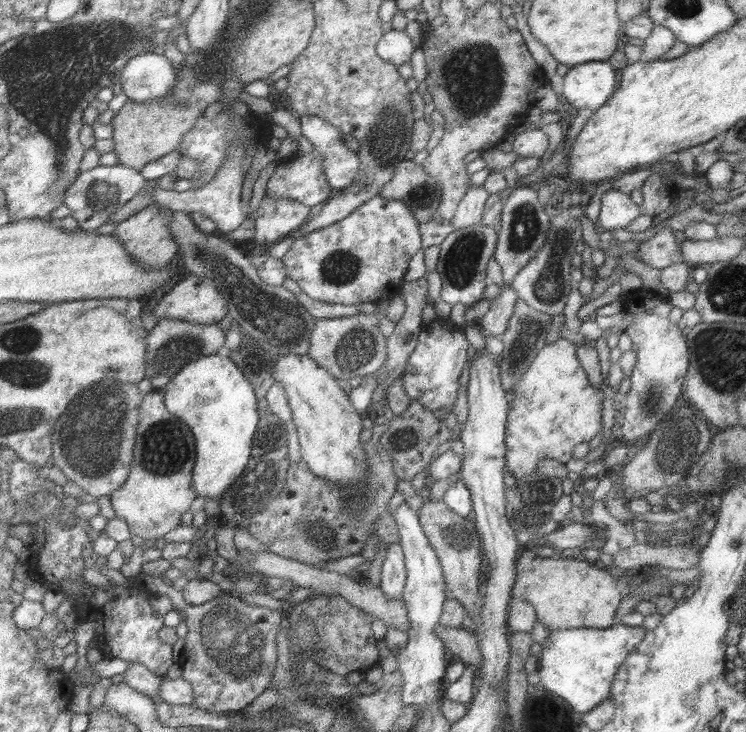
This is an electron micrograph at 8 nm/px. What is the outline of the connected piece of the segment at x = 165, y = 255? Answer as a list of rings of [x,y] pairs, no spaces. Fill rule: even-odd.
[[[152,203],[141,212],[137,212],[135,216],[120,222],[112,234],[123,242],[123,246],[129,250],[133,260],[137,260],[141,266],[149,268],[151,272],[165,270],[169,262],[175,258],[175,254],[179,253],[179,242],[171,234],[171,219],[173,219],[171,213],[173,210]]]

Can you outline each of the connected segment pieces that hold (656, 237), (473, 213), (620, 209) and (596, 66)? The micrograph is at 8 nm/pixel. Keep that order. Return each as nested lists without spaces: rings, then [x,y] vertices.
[[[663,226],[651,238],[639,245],[637,254],[645,265],[661,270],[673,263],[685,263],[679,249],[681,246],[675,243],[671,228]]]
[[[471,187],[461,197],[455,214],[450,218],[453,231],[457,228],[465,228],[481,223],[481,214],[488,192],[481,187]]]
[[[605,192],[601,196],[601,206],[597,210],[598,224],[605,230],[625,229],[627,224],[639,216],[639,205],[631,201],[629,195],[621,192]]]
[[[591,61],[577,64],[564,74],[561,95],[574,109],[594,111],[609,100],[613,88],[613,68],[607,62]]]

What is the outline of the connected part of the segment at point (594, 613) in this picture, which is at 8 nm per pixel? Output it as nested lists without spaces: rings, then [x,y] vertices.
[[[526,548],[515,558],[511,598],[533,605],[536,620],[551,631],[572,628],[604,629],[617,623],[615,609],[624,595],[618,577],[584,558],[540,557]]]

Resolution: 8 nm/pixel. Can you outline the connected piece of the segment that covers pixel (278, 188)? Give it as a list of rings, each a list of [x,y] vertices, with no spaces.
[[[314,148],[311,152],[303,153],[297,151],[290,157],[280,158],[277,160],[277,166],[273,171],[271,178],[267,182],[265,194],[271,199],[293,199],[308,207],[324,204],[331,198],[333,188],[329,185],[325,172],[325,158],[321,152]]]

